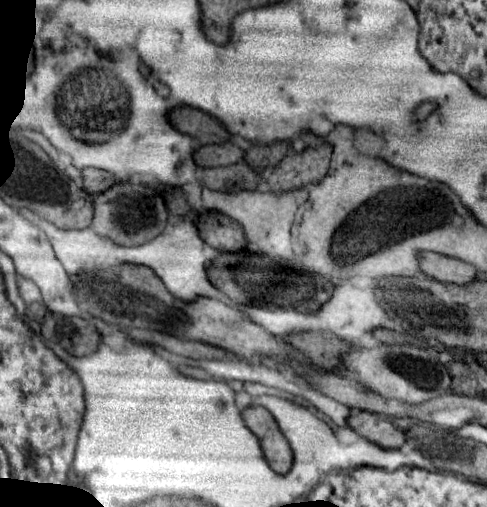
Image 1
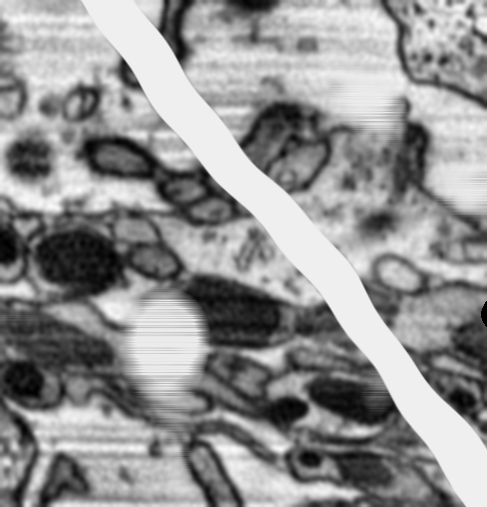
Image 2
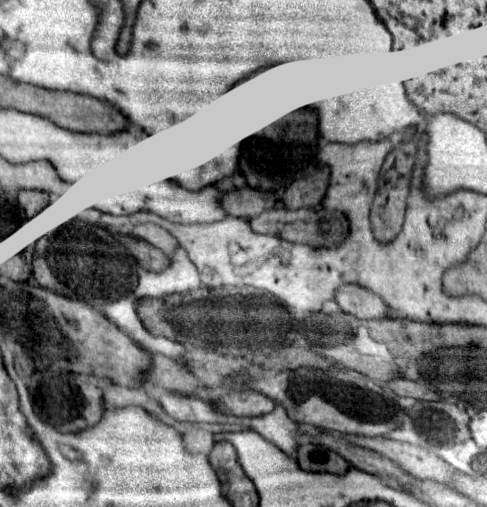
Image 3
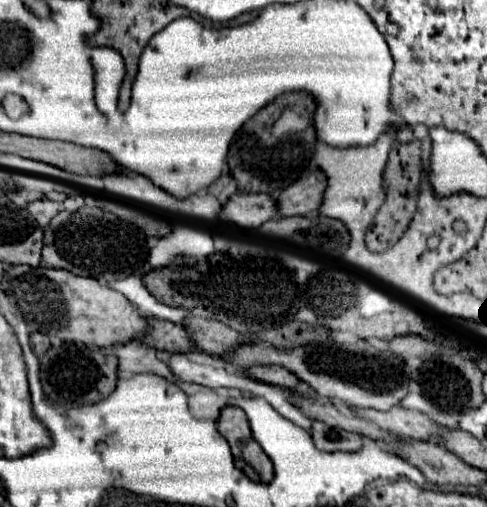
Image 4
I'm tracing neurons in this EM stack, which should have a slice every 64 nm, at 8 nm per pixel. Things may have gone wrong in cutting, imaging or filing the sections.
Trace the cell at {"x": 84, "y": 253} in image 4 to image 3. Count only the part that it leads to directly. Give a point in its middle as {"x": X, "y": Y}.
{"x": 84, "y": 261}

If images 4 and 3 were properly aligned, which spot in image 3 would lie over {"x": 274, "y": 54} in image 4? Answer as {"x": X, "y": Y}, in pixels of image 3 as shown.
{"x": 269, "y": 22}

